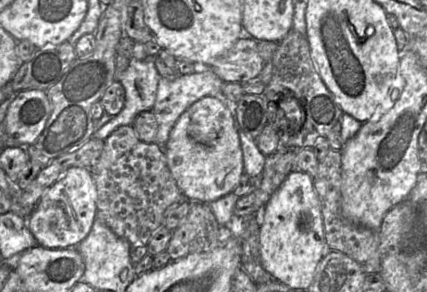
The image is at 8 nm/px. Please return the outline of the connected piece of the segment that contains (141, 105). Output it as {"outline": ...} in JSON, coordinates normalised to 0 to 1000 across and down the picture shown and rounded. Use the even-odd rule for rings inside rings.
{"outline":[[[302,202],[300,233],[274,250],[272,274],[293,308],[293,353],[279,390],[262,401],[234,442],[220,449],[215,469],[244,479],[283,432],[309,432],[319,397],[335,380],[356,380],[370,281],[377,267],[358,202]]]}

